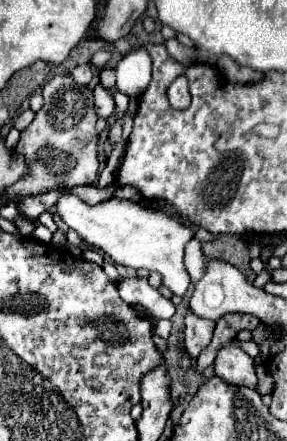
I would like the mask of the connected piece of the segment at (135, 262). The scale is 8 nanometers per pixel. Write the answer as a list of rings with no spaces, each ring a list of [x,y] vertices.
[[[66,192],[56,202],[56,214],[68,224],[86,244],[104,250],[116,264],[130,266],[134,270],[158,272],[162,286],[176,296],[184,296],[190,284],[190,276],[184,268],[184,246],[192,238],[192,230],[160,210],[142,208],[136,202],[110,198],[90,206],[78,196]]]

